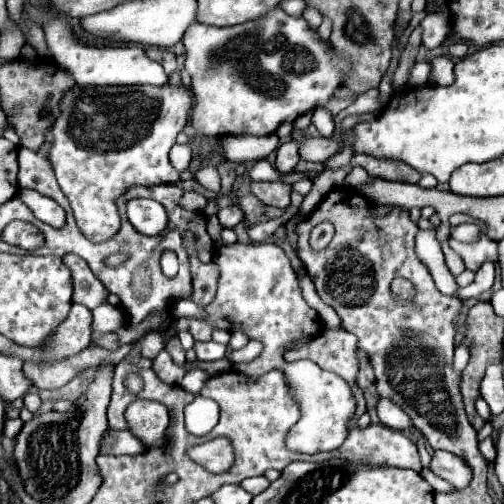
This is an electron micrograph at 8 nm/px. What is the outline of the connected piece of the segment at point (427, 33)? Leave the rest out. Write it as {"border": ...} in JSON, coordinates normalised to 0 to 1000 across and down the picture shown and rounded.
{"border":[[[847,28],[839,40],[835,40],[835,83],[847,99],[859,99],[867,95],[871,87],[883,83],[887,67],[891,67],[891,36],[883,28]]]}

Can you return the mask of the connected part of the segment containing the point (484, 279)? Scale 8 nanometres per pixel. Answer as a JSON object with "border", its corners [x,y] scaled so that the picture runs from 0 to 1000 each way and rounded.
{"border":[[[962,520],[962,524],[958,524],[950,536],[946,536],[942,556],[938,556],[931,567],[911,571],[903,587],[907,587],[911,595],[946,591],[946,587],[954,587],[958,579],[974,575],[978,560],[982,560],[982,524],[978,524],[978,520]]]}

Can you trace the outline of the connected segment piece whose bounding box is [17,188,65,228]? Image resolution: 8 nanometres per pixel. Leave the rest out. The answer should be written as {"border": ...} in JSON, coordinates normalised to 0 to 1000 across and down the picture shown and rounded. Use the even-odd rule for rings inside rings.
{"border":[[[42,373],[34,389],[62,413],[69,433],[77,433],[81,440],[89,440],[105,452],[129,448],[129,417],[109,397],[77,385],[73,377],[50,377],[50,373]]]}

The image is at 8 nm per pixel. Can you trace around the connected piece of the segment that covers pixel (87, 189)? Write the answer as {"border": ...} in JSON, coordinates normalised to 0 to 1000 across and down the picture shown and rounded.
{"border":[[[149,171],[121,198],[121,230],[101,254],[105,294],[97,317],[113,361],[141,401],[153,448],[185,480],[208,480],[236,460],[236,421],[228,397],[268,365],[347,365],[355,341],[335,321],[335,298],[351,266],[371,246],[379,187],[363,171]]]}

